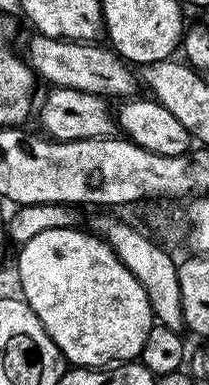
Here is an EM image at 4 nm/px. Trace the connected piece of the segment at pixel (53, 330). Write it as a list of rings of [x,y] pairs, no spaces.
[[[78,227],[46,230],[20,245],[17,251],[21,296],[32,307],[62,352],[63,358],[71,366],[110,367],[115,363],[133,362],[141,358],[144,339],[148,339],[148,331],[156,323],[148,295],[132,271],[121,262],[101,236],[93,232],[81,233],[80,230]]]

